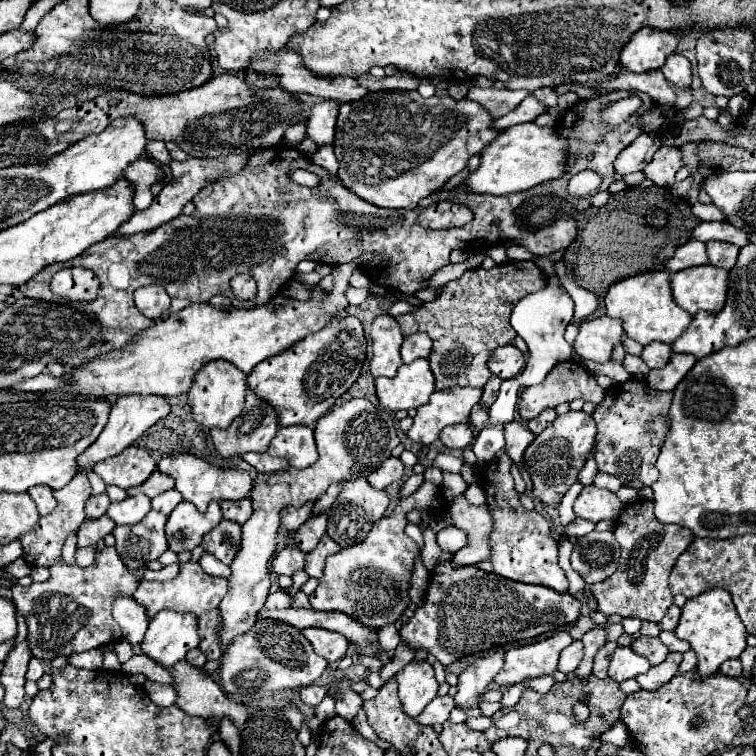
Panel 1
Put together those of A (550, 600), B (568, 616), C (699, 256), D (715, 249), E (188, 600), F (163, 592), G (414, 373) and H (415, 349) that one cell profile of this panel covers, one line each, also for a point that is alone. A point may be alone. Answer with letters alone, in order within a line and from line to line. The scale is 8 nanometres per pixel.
A B
C
D
E F
G
H

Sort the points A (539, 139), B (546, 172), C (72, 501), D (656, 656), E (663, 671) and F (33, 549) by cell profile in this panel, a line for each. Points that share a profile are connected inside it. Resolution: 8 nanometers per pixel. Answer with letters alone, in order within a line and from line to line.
A B
C F
D
E

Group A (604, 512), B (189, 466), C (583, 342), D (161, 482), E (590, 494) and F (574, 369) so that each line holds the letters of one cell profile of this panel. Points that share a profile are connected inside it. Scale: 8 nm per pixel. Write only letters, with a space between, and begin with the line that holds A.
A E
B
C
D
F

